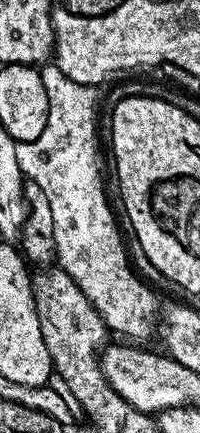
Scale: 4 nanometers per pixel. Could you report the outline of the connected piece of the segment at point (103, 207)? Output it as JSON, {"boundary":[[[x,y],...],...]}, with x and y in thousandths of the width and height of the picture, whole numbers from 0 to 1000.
{"boundary":[[[290,150],[220,152],[205,171],[245,224],[235,286],[185,326],[80,330],[85,381],[245,455],[275,547],[265,589],[290,614],[385,649],[405,677],[445,686],[535,748],[540,767],[640,774],[655,788],[715,788],[695,783],[775,755],[775,681],[675,637],[635,600],[635,570],[515,434],[495,330],[475,323],[480,203],[325,178]]]}

